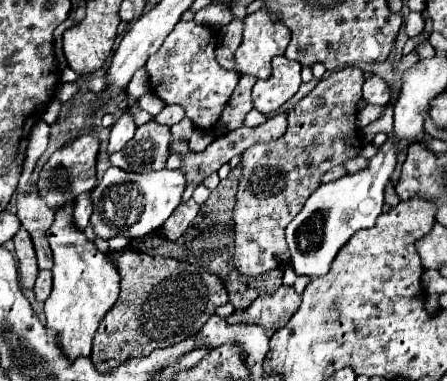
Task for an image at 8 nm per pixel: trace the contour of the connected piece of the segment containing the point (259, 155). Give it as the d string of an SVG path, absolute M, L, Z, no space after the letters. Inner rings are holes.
M359 67L333 71L287 111L289 125L283 137L257 143L241 153L243 175L233 209L233 261L239 273L261 275L289 263L289 249L283 235L285 227L301 211L307 197L321 185L321 175L361 151L355 115L363 81L365 77Z

